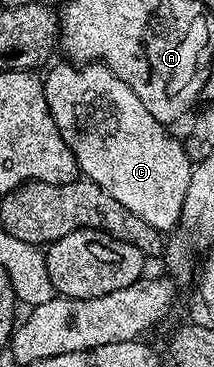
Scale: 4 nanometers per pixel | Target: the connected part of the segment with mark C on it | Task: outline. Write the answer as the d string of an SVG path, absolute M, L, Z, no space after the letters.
M101 63L65 64L51 64L45 70L42 87L50 114L54 116L64 143L76 159L79 174L108 191L116 203L128 207L132 215L140 215L152 223L152 227L159 231L173 230L181 219L181 207L188 192L192 168L185 144L177 141L166 130L169 128L150 114L148 107L136 99L136 91L132 91L132 87L121 81L109 67Z

